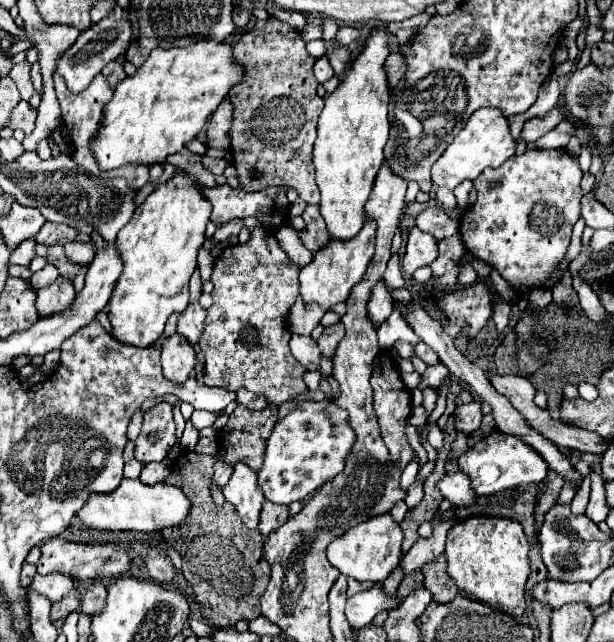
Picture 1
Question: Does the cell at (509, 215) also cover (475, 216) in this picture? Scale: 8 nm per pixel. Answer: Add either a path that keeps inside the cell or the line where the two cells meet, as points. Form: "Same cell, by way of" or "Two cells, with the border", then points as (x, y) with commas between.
Same cell, by way of (477, 214)

